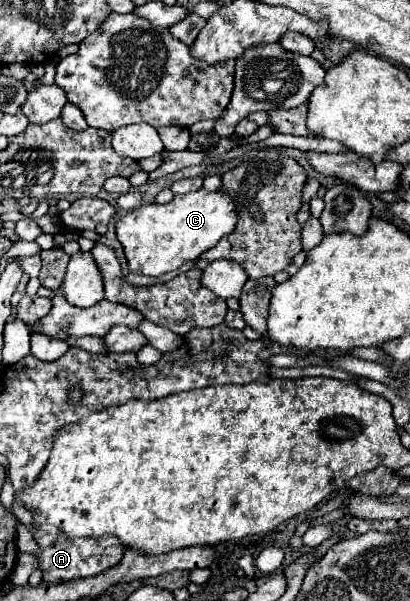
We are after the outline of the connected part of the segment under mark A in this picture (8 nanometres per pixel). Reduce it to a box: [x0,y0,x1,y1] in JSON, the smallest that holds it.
[34,514,124,582]

